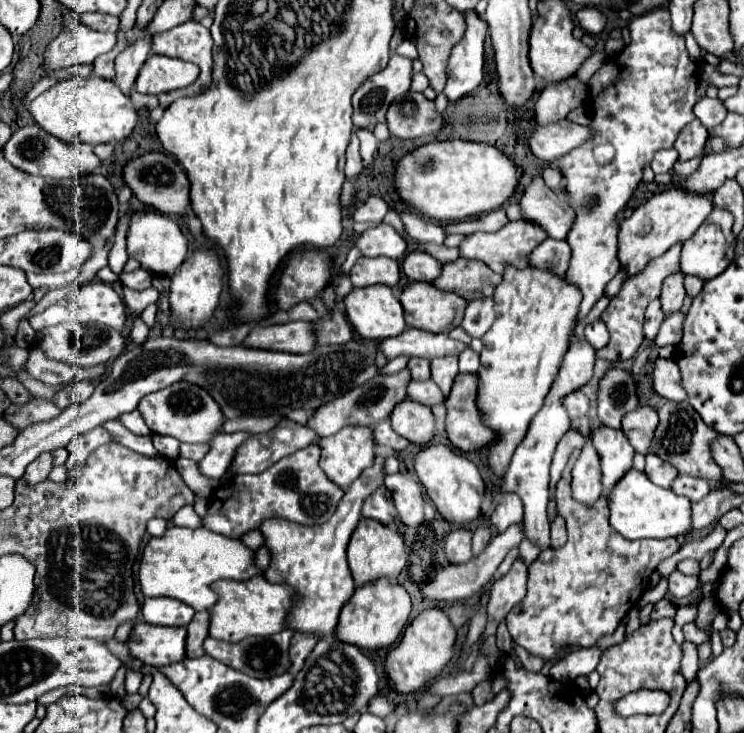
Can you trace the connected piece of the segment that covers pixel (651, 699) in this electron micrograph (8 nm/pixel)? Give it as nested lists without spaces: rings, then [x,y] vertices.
[[[636,690],[628,696],[616,700],[614,708],[618,716],[632,716],[632,714],[660,714],[668,708],[670,696],[662,690]]]

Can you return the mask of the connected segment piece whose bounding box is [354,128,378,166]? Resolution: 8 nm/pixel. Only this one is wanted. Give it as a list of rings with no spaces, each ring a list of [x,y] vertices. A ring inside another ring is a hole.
[[[356,128],[354,132],[356,132],[358,140],[360,140],[360,154],[364,158],[364,166],[368,166],[372,162],[372,156],[374,156],[374,150],[378,146],[378,140],[372,134],[370,128]]]

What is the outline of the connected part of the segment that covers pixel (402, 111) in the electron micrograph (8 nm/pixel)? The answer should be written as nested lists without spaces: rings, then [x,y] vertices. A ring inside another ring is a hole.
[[[408,90],[390,104],[386,122],[390,134],[404,140],[438,132],[444,124],[444,116],[436,110],[434,100],[428,100],[422,92]]]

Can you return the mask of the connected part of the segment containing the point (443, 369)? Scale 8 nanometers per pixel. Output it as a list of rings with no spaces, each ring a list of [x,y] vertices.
[[[442,356],[442,358],[434,358],[430,364],[432,364],[432,380],[448,396],[452,382],[458,374],[458,358],[456,356]]]

